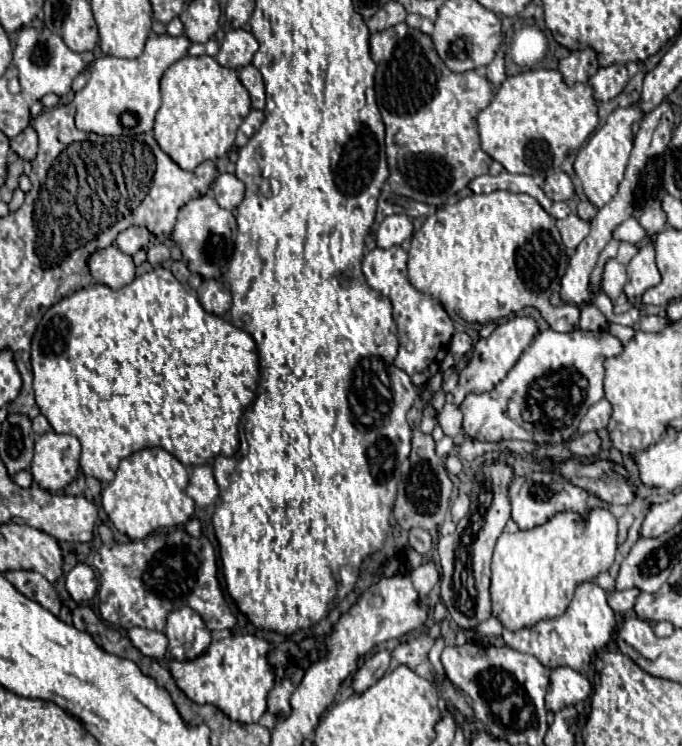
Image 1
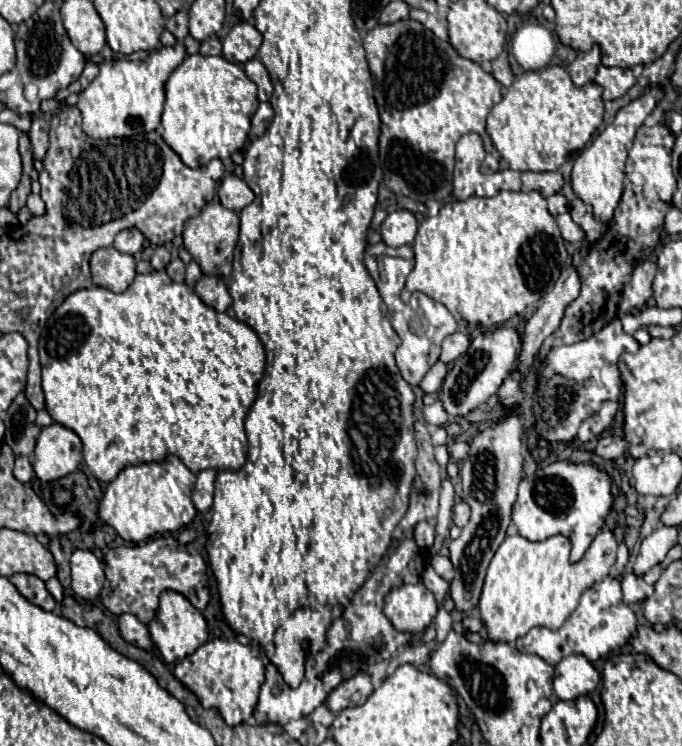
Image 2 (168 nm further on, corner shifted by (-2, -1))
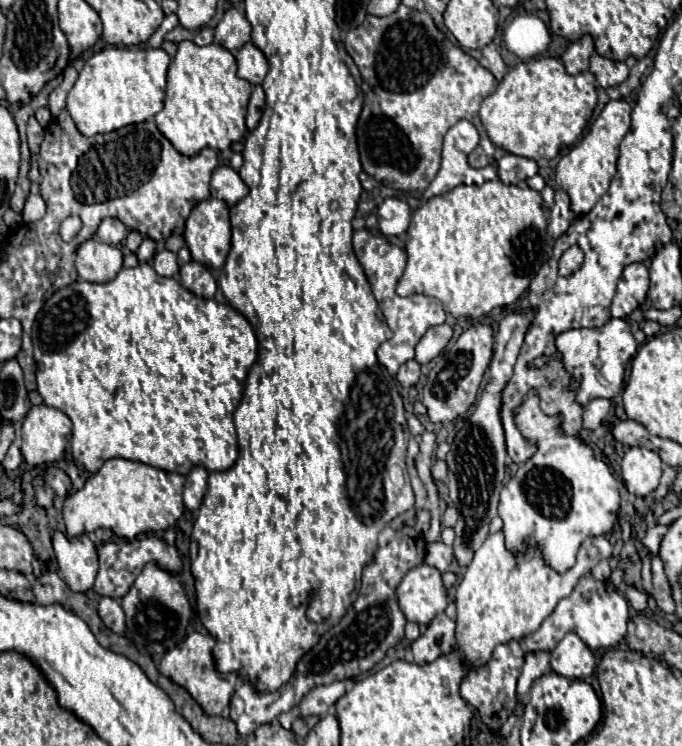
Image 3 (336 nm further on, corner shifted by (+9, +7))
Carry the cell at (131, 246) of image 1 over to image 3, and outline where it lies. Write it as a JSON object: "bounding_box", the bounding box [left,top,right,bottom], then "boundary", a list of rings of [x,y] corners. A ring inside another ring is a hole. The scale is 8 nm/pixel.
{"bounding_box":[96,218,128,246],"boundary":[[[106,218],[106,220],[102,220],[96,236],[98,236],[102,242],[106,242],[106,244],[116,246],[116,244],[120,244],[120,242],[128,236],[128,230],[126,230],[126,226],[124,226],[120,220],[116,220],[116,218]]]}

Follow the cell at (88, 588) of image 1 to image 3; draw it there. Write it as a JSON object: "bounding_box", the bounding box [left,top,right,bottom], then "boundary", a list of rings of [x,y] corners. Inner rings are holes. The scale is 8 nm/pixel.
{"bounding_box":[52,532,98,592],"boundary":[[[56,532],[52,544],[58,560],[58,576],[70,586],[70,590],[88,592],[94,586],[98,572],[98,556],[92,540],[86,534],[70,538]]]}

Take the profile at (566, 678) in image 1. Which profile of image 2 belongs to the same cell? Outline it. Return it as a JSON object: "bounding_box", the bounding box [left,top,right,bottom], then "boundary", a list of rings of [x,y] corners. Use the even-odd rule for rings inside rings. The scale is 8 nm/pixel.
{"bounding_box":[553,656,601,700],"boundary":[[[567,656],[555,666],[553,686],[559,700],[575,700],[593,692],[601,676],[585,656]]]}

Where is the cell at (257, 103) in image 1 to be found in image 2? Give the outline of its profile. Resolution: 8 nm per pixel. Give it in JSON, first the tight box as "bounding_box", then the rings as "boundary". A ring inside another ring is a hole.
{"bounding_box":[245,58,273,102],"boundary":[[[253,58],[245,64],[245,74],[255,82],[257,90],[259,90],[259,100],[261,102],[267,102],[273,94],[273,84],[271,84],[271,78],[269,78],[269,72],[267,68],[263,66],[263,62],[259,58]]]}

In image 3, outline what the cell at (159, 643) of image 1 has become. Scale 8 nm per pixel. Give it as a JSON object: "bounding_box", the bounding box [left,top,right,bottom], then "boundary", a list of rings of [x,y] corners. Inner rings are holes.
{"bounding_box":[98,598,126,634],"boundary":[[[102,598],[100,606],[98,606],[98,614],[104,622],[106,628],[110,628],[116,634],[124,634],[126,632],[126,614],[120,606],[118,600],[114,598]]]}

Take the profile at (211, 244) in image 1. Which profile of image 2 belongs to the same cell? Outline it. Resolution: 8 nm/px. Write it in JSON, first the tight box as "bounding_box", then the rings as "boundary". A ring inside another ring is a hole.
{"bounding_box":[183,202,239,276],"boundary":[[[211,202],[207,204],[197,216],[189,218],[185,222],[183,230],[183,244],[193,256],[193,260],[201,266],[203,274],[213,274],[213,276],[227,276],[231,274],[231,264],[233,264],[233,252],[237,246],[239,238],[239,216],[233,210],[227,210],[221,206],[221,202]]]}

